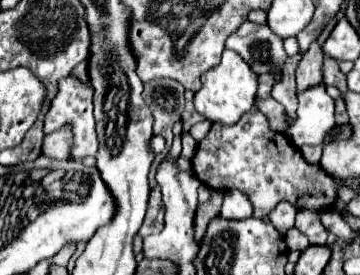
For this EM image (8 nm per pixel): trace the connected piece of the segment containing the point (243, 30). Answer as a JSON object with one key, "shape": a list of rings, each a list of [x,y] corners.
{"shape":[[[245,22],[231,38],[227,38],[227,48],[235,50],[255,74],[267,74],[273,68],[283,72],[285,86],[295,86],[295,70],[301,60],[301,54],[287,56],[283,40],[275,36],[265,24]]]}

